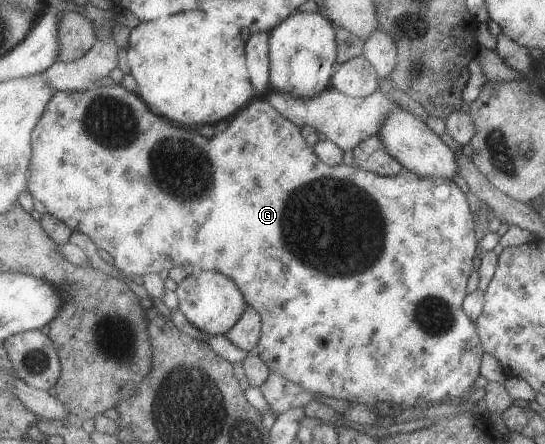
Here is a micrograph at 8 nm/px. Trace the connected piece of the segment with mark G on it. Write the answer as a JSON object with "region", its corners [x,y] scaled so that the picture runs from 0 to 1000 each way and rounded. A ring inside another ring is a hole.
{"region":[[[211,189],[211,194],[180,191],[169,196],[165,203],[136,200],[132,205],[106,205],[97,218],[97,227],[84,243],[84,255],[79,259],[75,275],[62,288],[61,329],[51,414],[51,428],[59,444],[83,459],[83,466],[99,489],[119,498],[134,520],[165,529],[183,561],[194,561],[198,570],[206,570],[209,583],[213,583],[207,586],[206,595],[215,601],[233,631],[248,635],[262,619],[268,619],[268,615],[283,615],[283,610],[294,615],[301,606],[308,606],[312,613],[323,599],[341,597],[352,597],[371,608],[407,613],[429,628],[450,671],[450,682],[464,691],[479,712],[479,764],[470,777],[468,793],[475,797],[477,809],[488,820],[495,838],[508,840],[538,865],[554,869],[561,881],[582,890],[582,894],[598,890],[598,894],[613,894],[613,899],[635,899],[644,910],[672,910],[677,914],[701,903],[719,903],[738,912],[752,912],[752,917],[774,919],[780,908],[800,908],[800,903],[813,903],[817,908],[822,899],[829,899],[829,894],[844,894],[846,901],[853,901],[855,892],[851,885],[862,874],[870,878],[868,858],[879,845],[877,824],[881,822],[881,804],[888,791],[872,743],[872,727],[864,718],[859,718],[859,712],[848,696],[846,682],[855,664],[855,633],[859,633],[862,615],[866,615],[866,583],[870,583],[870,570],[873,570],[872,489],[868,484],[870,468],[859,464],[855,441],[851,441],[853,435],[829,405],[822,401],[769,396],[749,383],[734,385],[725,396],[695,396],[661,381],[653,372],[637,374],[628,369],[606,376],[591,367],[589,358],[583,358],[583,351],[576,345],[574,329],[554,309],[550,288],[530,268],[525,268],[492,223],[470,223],[466,218],[462,227],[437,248],[437,255],[411,300],[398,300],[396,309],[389,306],[389,313],[382,313],[363,300],[363,288],[343,288],[319,277],[314,268],[305,268],[299,259],[290,259],[275,245],[275,239],[257,212],[235,205],[222,189]]]}

